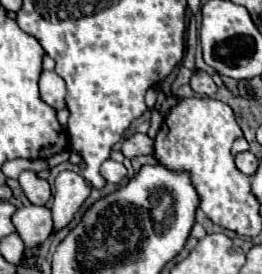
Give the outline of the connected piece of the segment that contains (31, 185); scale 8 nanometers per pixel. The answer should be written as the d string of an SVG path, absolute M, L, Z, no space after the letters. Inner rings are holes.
M23 171L19 175L19 183L31 203L47 205L51 197L51 189L49 189L49 183L37 175L37 171Z

